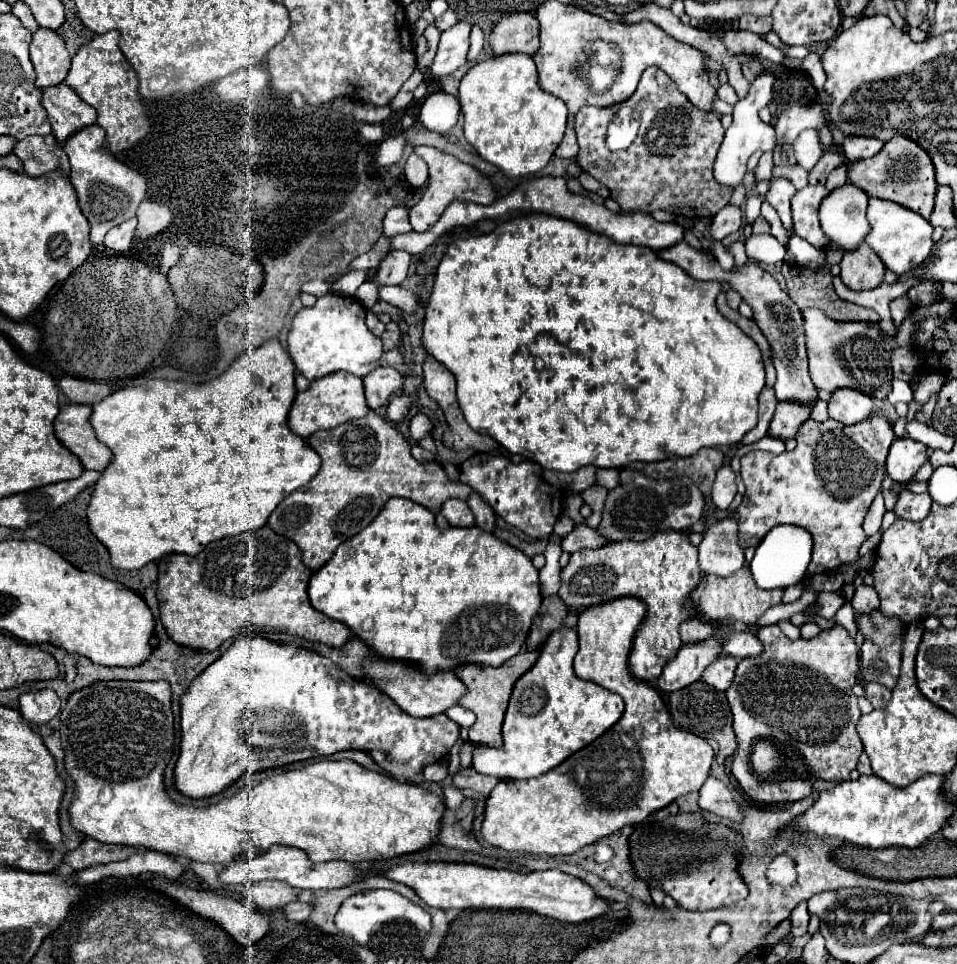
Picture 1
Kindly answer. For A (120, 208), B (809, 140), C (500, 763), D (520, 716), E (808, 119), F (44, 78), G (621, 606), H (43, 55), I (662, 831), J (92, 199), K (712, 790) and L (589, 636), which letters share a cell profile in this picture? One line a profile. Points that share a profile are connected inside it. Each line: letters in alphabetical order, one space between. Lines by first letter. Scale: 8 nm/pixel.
A J
B
C D
E
F H
G L
I
K

